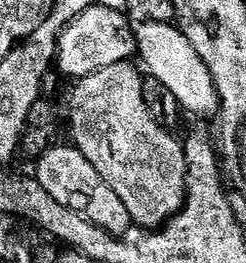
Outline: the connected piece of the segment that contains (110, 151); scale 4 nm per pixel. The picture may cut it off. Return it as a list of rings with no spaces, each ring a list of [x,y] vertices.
[[[135,62],[118,65],[106,65],[90,77],[75,80],[72,96],[68,99],[68,123],[72,126],[72,139],[77,151],[80,151],[98,169],[102,181],[118,193],[122,205],[130,213],[133,224],[144,229],[159,229],[168,220],[173,219],[184,207],[188,190],[186,189],[186,157],[184,144],[175,139],[173,132],[160,127],[158,121],[150,115],[143,100],[143,81],[145,76]]]

